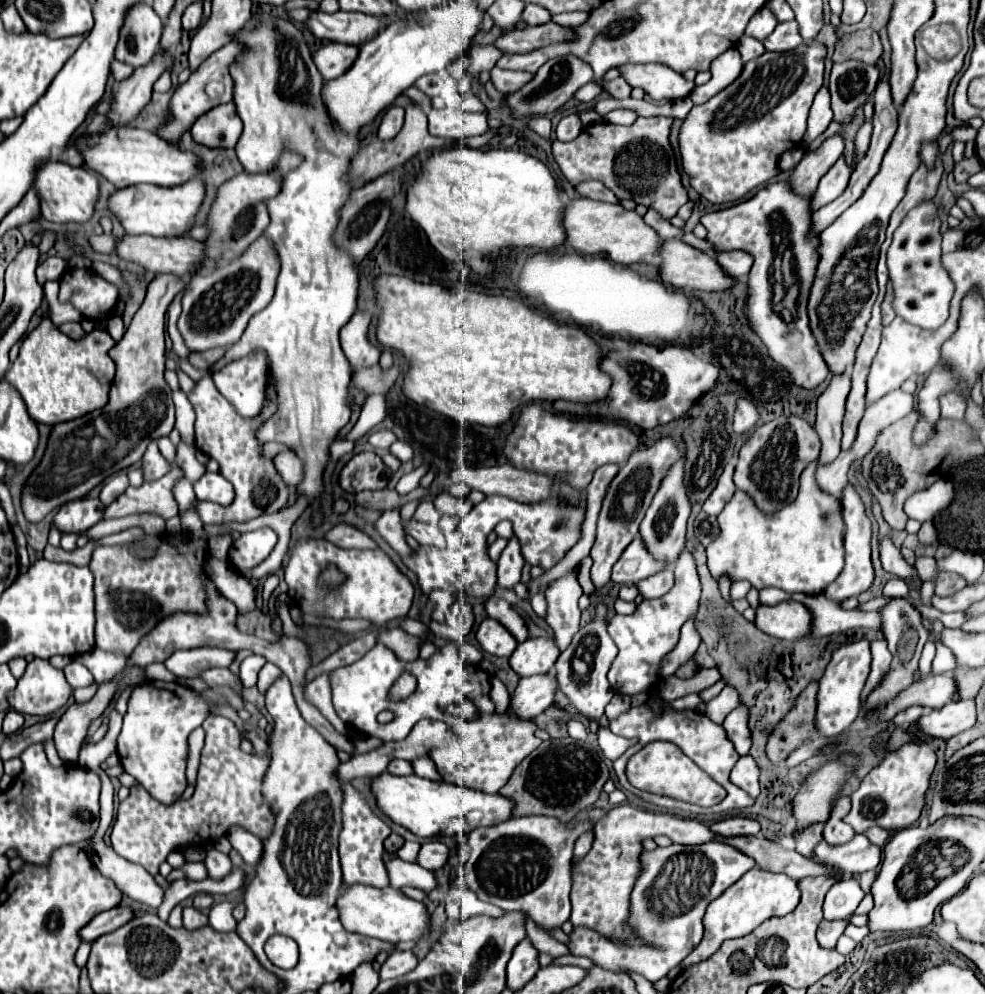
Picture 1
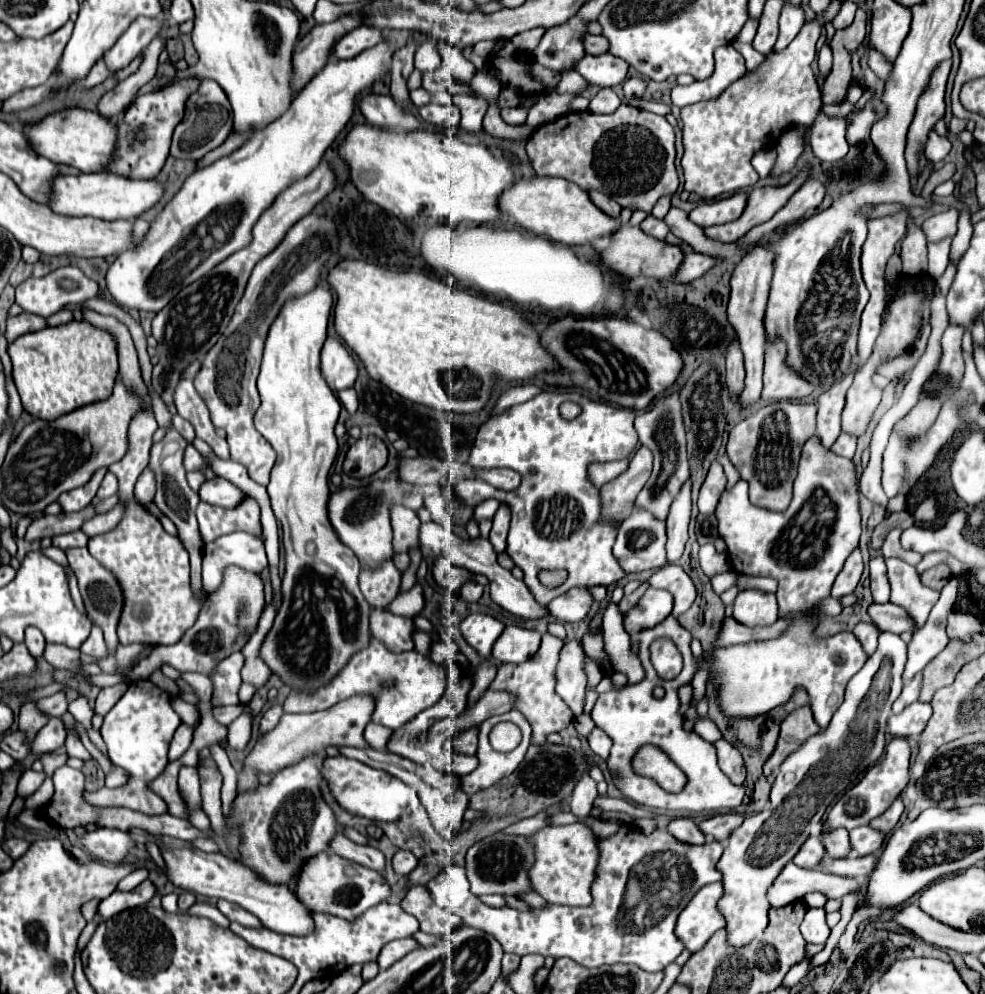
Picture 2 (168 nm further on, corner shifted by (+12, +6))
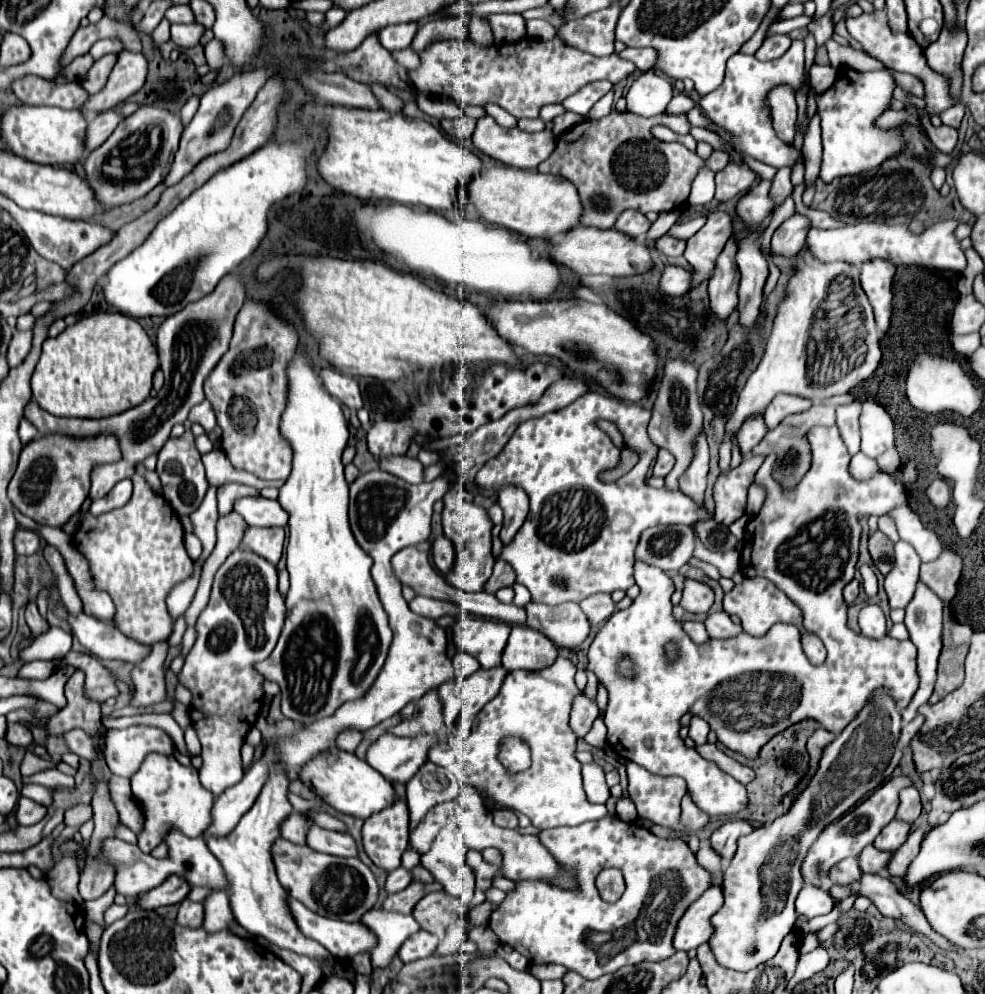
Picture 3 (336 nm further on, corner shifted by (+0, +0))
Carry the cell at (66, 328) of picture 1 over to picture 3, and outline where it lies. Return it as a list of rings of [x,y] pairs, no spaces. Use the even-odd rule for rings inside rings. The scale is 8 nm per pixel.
[[[24,331],[24,333],[14,333],[8,353],[6,353],[6,361],[8,367],[18,367],[18,363],[22,363],[22,359],[26,359],[26,355],[30,353],[30,343],[32,343],[32,331]]]

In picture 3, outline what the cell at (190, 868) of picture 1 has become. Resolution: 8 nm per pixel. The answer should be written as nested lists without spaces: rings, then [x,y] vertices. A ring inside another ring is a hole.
[[[170,875],[160,887],[154,887],[148,893],[142,893],[138,897],[138,907],[144,909],[158,909],[162,905],[174,905],[186,899],[190,893],[190,883],[186,879],[180,879],[178,875]]]

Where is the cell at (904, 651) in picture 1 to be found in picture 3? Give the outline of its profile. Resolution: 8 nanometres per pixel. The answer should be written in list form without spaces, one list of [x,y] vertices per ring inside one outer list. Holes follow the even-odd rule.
[[[878,693],[834,743],[826,747],[816,775],[798,795],[792,809],[774,823],[738,839],[738,851],[724,871],[724,905],[710,919],[714,933],[708,945],[722,967],[750,971],[776,955],[782,939],[796,921],[794,901],[804,885],[800,865],[806,851],[828,823],[840,819],[862,797],[890,779],[892,771],[898,767],[898,763],[894,763],[898,735],[900,711],[892,699]]]

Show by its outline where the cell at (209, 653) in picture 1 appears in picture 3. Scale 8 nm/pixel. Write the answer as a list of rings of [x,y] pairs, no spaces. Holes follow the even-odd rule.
[[[234,549],[214,575],[210,601],[196,621],[196,641],[188,651],[188,655],[184,657],[184,667],[178,673],[180,685],[190,689],[192,693],[190,719],[202,743],[200,755],[204,759],[204,765],[200,769],[200,781],[214,795],[220,795],[226,787],[232,787],[244,775],[240,763],[240,749],[244,745],[246,733],[256,723],[264,697],[264,689],[262,689],[264,677],[254,669],[254,663],[264,661],[270,655],[270,651],[276,647],[284,617],[286,617],[286,605],[284,605],[284,597],[278,591],[276,567],[268,563],[264,557],[248,549],[246,551]],[[232,603],[238,603],[240,611],[234,609]],[[244,619],[246,619],[246,627],[244,627]]]

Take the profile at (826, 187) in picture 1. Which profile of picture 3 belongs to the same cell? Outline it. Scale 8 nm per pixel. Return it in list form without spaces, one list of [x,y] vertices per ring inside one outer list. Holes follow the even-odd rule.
[[[792,215],[772,235],[772,253],[782,257],[796,257],[804,249],[806,231],[810,227],[808,217]]]

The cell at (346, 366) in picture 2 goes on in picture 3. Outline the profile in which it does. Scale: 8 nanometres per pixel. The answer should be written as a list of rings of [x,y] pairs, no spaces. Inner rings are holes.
[[[324,367],[320,371],[320,377],[324,381],[326,391],[336,397],[342,405],[346,405],[348,409],[360,409],[362,407],[362,397],[360,397],[360,389],[358,383],[352,377],[340,375],[336,373],[332,367]]]

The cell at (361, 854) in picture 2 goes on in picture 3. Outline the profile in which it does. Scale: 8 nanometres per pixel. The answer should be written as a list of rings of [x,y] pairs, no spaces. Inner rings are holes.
[[[312,825],[306,835],[306,845],[320,853],[330,853],[336,857],[356,857],[356,843],[348,833],[328,831]]]

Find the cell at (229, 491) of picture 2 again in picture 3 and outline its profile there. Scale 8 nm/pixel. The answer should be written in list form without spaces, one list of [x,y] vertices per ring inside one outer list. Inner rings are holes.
[[[240,497],[234,501],[234,509],[254,527],[286,527],[288,513],[278,501],[266,497]]]

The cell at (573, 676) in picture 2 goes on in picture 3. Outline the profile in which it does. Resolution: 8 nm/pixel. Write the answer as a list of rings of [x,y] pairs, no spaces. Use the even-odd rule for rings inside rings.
[[[582,693],[574,699],[574,705],[572,705],[572,715],[570,715],[570,729],[578,735],[578,737],[584,737],[590,729],[592,729],[592,723],[594,719],[598,717],[598,707],[594,701],[586,699]]]

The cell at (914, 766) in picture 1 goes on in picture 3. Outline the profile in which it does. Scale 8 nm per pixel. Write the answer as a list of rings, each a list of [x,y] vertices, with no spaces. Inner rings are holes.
[[[894,777],[890,779],[888,783],[884,783],[882,787],[878,787],[866,801],[862,801],[858,807],[854,807],[852,811],[848,811],[840,821],[836,823],[830,823],[824,833],[818,835],[818,839],[814,841],[814,845],[810,847],[808,855],[804,857],[804,863],[802,863],[802,875],[808,883],[820,887],[820,889],[826,889],[830,887],[830,879],[828,879],[828,871],[838,865],[842,859],[846,857],[858,857],[860,851],[874,843],[874,839],[878,837],[878,833],[882,831],[882,827],[886,827],[894,815],[896,815],[896,809],[898,809],[898,793],[900,789],[908,787],[910,785],[910,779],[908,777]]]

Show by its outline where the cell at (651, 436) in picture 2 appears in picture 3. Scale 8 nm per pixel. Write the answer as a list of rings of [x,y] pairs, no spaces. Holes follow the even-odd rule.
[[[668,359],[662,365],[662,375],[658,379],[658,395],[652,409],[652,419],[648,425],[648,435],[654,445],[666,447],[674,457],[676,465],[666,477],[668,489],[678,489],[678,477],[686,471],[692,459],[692,441],[702,427],[702,409],[696,401],[696,369],[682,359]]]

